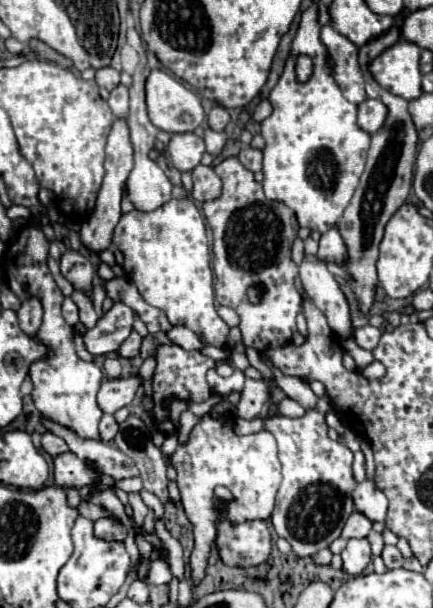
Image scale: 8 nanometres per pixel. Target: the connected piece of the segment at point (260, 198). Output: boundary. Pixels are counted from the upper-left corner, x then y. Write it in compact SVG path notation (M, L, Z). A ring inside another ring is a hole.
M226 158L222 164L214 166L216 174L222 180L222 194L216 200L204 202L204 216L214 234L214 294L216 302L228 308L234 308L240 316L240 332L244 346L252 346L258 352L264 348L280 348L286 346L296 332L296 314L300 312L302 296L294 286L294 278L298 276L298 266L290 258L290 246L298 234L298 222L294 212L280 204L264 198L262 186L254 180L254 174L246 170L238 158Z

